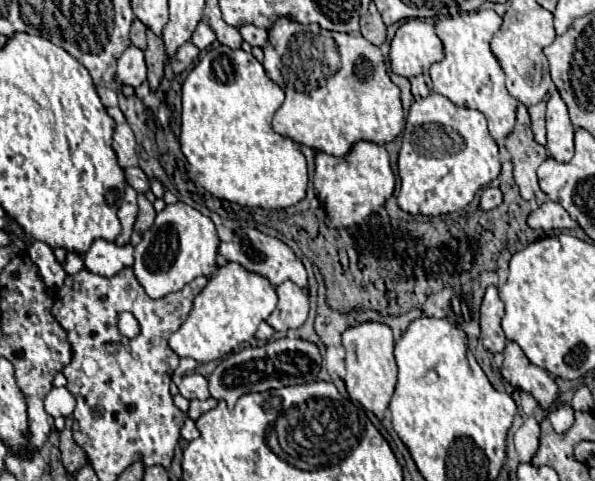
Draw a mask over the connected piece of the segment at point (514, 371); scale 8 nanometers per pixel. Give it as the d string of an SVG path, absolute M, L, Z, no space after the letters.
M507 342L503 354L503 378L509 380L513 386L533 394L539 400L541 408L551 408L557 398L557 384L549 376L549 372L531 364L517 342Z

